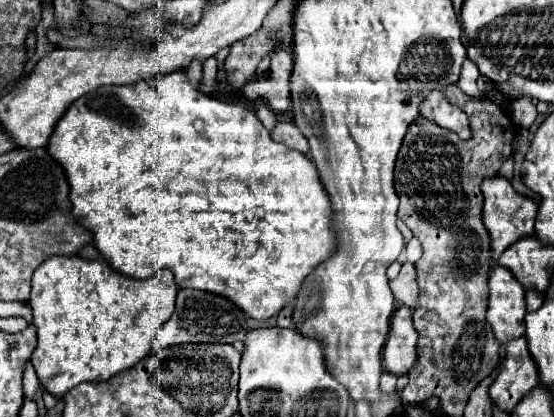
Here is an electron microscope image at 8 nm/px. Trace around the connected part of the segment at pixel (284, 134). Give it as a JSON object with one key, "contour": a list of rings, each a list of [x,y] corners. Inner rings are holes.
{"contour":[[[277,121],[277,125],[271,129],[271,137],[283,145],[287,145],[289,149],[297,149],[301,153],[309,151],[309,143],[307,139],[301,135],[301,131],[289,123],[289,121]]]}

